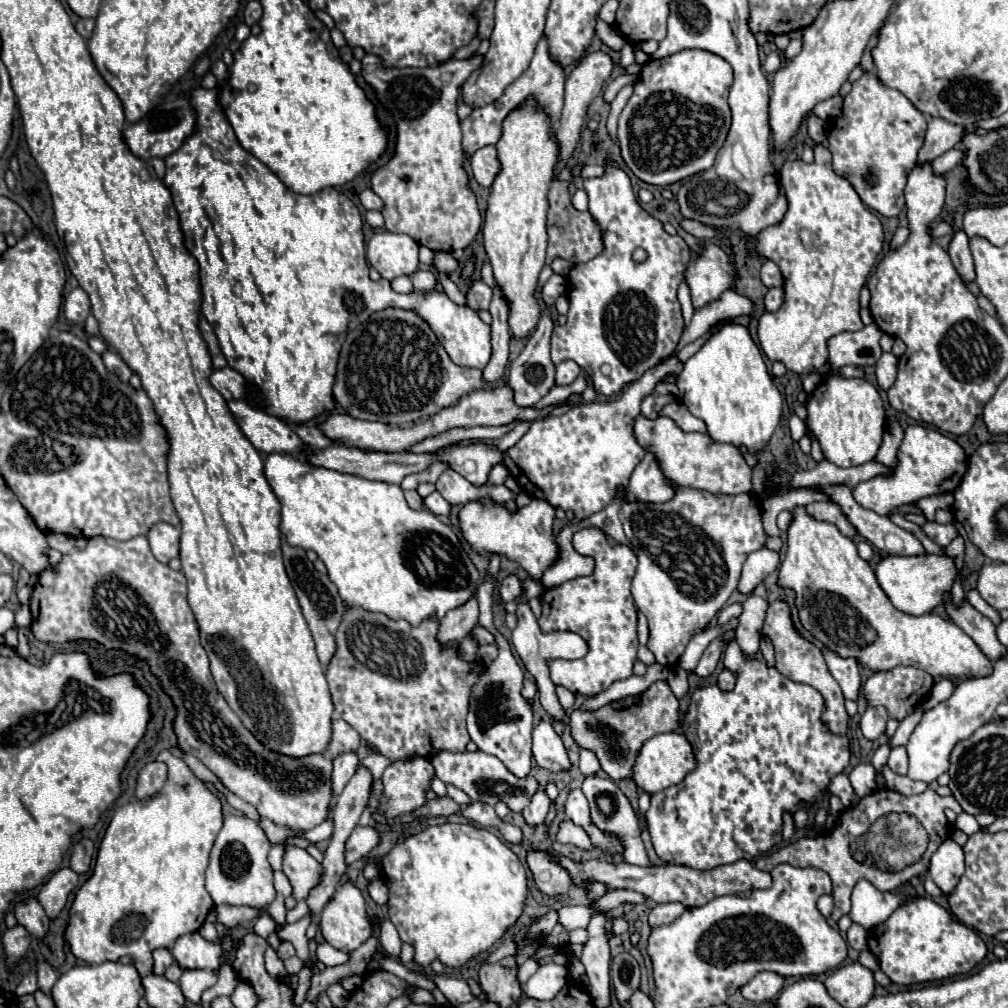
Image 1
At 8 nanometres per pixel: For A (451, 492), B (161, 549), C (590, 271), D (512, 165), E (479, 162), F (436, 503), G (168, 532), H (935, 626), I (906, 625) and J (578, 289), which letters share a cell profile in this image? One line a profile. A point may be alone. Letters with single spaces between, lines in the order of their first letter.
A
B G
C J
D
E
F
H I

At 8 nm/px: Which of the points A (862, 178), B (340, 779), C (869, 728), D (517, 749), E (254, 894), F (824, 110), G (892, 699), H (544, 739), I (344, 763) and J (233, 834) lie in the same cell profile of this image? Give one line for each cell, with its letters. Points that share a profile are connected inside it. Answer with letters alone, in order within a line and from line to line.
A
B I
C
D
E J
F
G
H

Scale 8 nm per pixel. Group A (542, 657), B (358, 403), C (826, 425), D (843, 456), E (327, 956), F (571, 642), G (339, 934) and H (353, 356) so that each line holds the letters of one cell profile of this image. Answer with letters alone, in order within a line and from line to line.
A F
B H
C D
E
G

